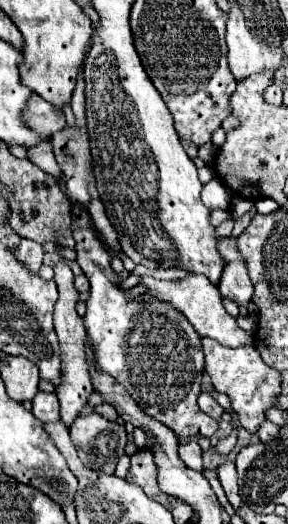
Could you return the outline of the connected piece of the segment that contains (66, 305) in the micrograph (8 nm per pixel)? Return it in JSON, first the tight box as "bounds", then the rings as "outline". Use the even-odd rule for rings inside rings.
{"bounds":[54,260,94,426],"outline":[[[64,260],[54,264],[54,282],[58,284],[58,302],[54,306],[54,330],[58,334],[60,342],[60,364],[62,364],[62,378],[60,386],[56,386],[56,396],[60,400],[60,420],[66,426],[72,426],[74,420],[78,418],[80,410],[88,404],[90,394],[94,392],[90,372],[88,372],[88,360],[84,354],[84,344],[86,344],[86,330],[82,324],[82,318],[76,314],[76,302],[78,302],[78,292],[72,282],[72,270]]]}

